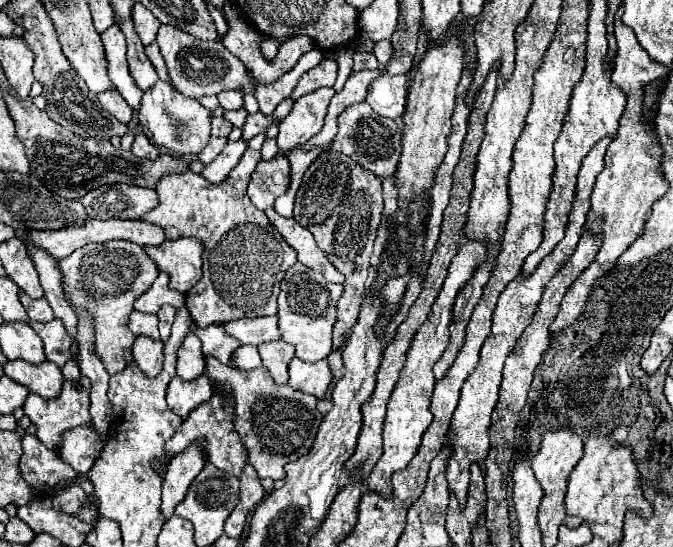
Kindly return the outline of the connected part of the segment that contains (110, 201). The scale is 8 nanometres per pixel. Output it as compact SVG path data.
M107 184L87 192L81 202L85 204L91 218L137 220L157 208L159 194L151 188L141 188L133 184Z

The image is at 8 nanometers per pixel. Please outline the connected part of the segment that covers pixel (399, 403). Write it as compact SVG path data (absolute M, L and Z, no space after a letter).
M461 244L459 246L457 256L451 260L445 284L443 284L439 296L433 302L431 314L425 320L425 324L417 330L417 334L411 342L405 366L399 372L399 382L395 384L391 398L389 398L389 404L387 404L387 416L385 416L385 422L383 422L383 454L377 460L377 464L373 466L369 478L365 480L365 488L369 492L377 492L383 498L391 498L393 496L393 484L391 484L393 472L403 470L411 462L411 458L417 454L421 438L423 438L425 430L429 428L429 424L433 420L433 416L429 412L431 394L433 394L433 386L435 386L435 378L433 378L431 368L439 360L443 350L447 348L449 324L451 324L455 296L457 296L459 288L475 272L475 266L481 264L481 260L485 260L485 244Z

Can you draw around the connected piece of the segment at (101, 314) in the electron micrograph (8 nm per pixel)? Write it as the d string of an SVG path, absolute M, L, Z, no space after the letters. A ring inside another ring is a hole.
M109 240L103 244L85 244L65 260L59 260L63 296L73 308L87 310L95 320L95 354L101 358L109 376L121 372L131 362L135 334L129 330L133 302L155 282L159 270L145 256L143 248L127 240Z

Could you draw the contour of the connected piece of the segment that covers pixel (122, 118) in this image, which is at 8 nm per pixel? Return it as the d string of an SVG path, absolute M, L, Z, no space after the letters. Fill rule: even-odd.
M117 88L107 90L107 92L101 92L101 94L97 94L97 98L99 98L101 106L103 106L105 110L109 110L119 122L127 124L127 122L131 120L133 108L125 102L125 98L121 96L121 92L117 92Z

